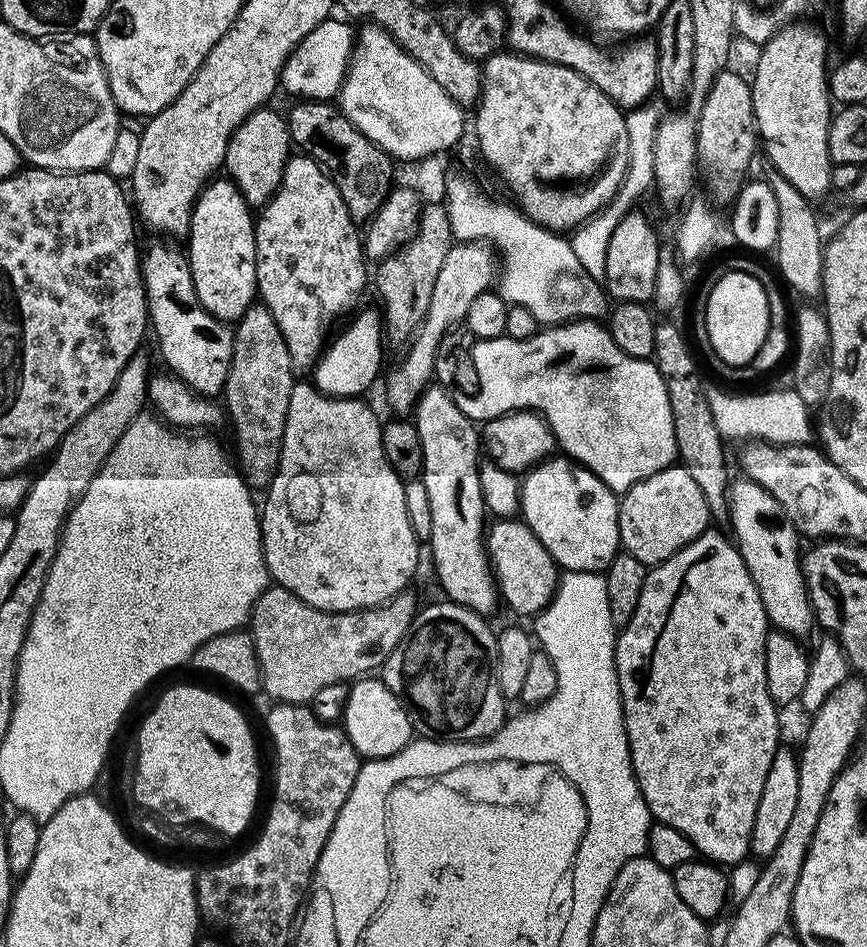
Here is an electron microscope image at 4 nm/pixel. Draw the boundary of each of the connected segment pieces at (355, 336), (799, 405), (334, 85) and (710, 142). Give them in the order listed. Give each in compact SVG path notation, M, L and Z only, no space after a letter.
M375 307L362 308L351 317L353 320L345 326L344 332L335 333L334 339L320 354L320 361L314 369L314 377L316 376L317 390L324 396L363 397L365 395L363 392L375 382L376 375L380 372L380 363L383 362L384 350L386 351L382 316Z
M791 387L776 388L773 392L723 392L720 388L707 389L710 402L710 414L714 414L714 426L718 426L720 435L725 441L740 440L739 442L763 442L766 444L806 444L814 436L814 420L808 417L810 406L798 398Z
M329 18L322 22L322 26L314 26L310 34L290 54L280 72L279 87L284 88L290 95L300 100L331 101L339 97L340 88L344 84L344 75L348 73L352 63L352 49L354 47L354 28L347 24L349 21Z
M725 70L714 78L710 94L698 118L696 131L696 158L702 165L702 178L708 187L707 199L713 205L729 205L744 187L748 180L750 158L758 150L758 133L755 129L756 115L752 101L752 85L743 80L733 70Z

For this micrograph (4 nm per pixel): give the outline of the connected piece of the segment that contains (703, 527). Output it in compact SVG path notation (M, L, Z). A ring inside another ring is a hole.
M679 466L658 470L658 474L650 474L650 478L630 486L619 497L618 503L621 549L649 566L670 559L710 528L706 498L702 498L702 490L698 490L694 478L690 478L690 474Z

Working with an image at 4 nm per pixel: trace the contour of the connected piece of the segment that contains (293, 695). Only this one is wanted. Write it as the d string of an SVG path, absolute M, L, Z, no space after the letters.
M269 586L256 599L250 617L250 635L256 647L256 657L260 663L260 683L263 695L273 696L273 701L281 704L307 705L322 690L331 684L342 684L367 677L375 670L383 669L390 654L402 642L410 630L418 611L416 596L412 590L405 590L393 600L373 608L359 608L353 612L327 612L318 610L290 590L279 586Z

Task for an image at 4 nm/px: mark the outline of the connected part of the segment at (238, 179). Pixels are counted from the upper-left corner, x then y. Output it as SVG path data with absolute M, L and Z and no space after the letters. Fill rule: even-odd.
M265 106L252 112L236 127L224 155L223 171L227 179L238 186L242 198L249 206L263 206L275 194L294 148L292 135L288 133L287 119L270 109Z

